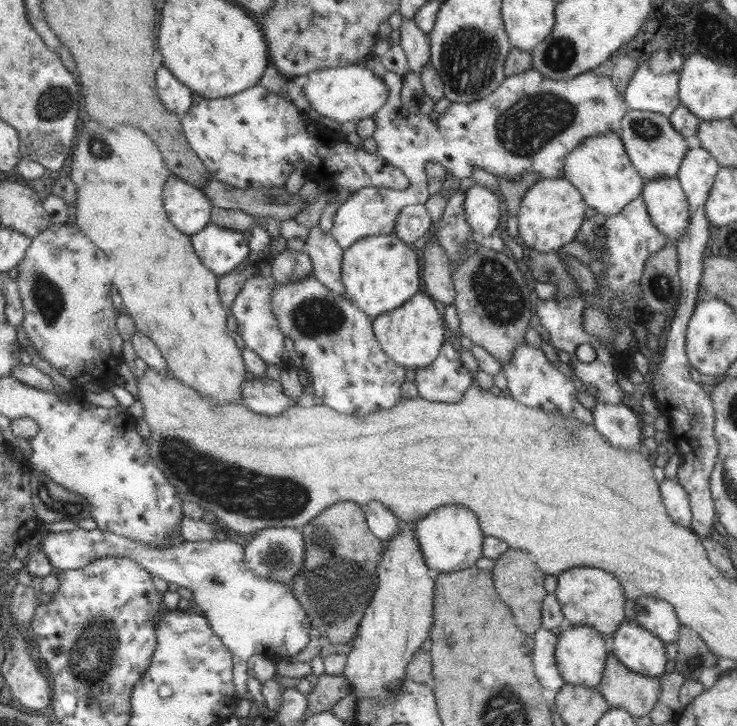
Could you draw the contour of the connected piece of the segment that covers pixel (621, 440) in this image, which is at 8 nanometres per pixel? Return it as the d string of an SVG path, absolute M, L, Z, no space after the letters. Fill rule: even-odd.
M598 401L591 409L594 428L614 448L638 451L641 417L624 403L608 404Z

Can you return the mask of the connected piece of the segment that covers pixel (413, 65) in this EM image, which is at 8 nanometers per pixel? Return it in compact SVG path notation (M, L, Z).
M403 17L400 26L400 46L403 48L410 71L421 75L426 63L430 63L429 36L422 32L412 19Z

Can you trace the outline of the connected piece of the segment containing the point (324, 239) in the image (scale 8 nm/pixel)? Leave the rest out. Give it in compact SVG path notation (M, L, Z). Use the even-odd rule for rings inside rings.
M319 225L314 226L305 242L305 250L311 258L315 279L330 292L345 295L345 288L341 281L344 249L336 243L334 236L328 231L322 231Z

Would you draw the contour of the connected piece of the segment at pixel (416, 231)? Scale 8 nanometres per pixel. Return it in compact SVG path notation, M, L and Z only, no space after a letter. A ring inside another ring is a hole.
M408 205L398 213L393 232L397 238L411 245L423 238L432 224L425 205Z

